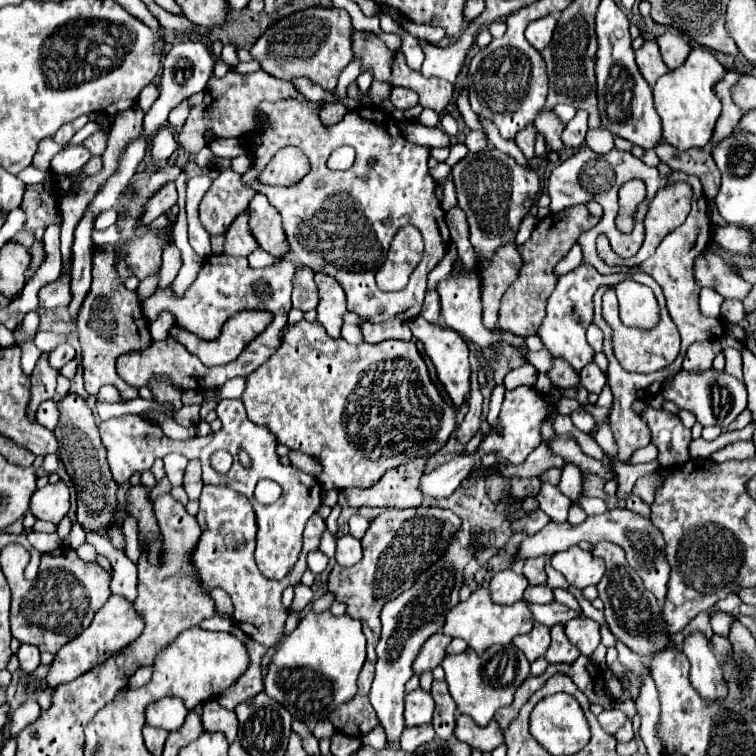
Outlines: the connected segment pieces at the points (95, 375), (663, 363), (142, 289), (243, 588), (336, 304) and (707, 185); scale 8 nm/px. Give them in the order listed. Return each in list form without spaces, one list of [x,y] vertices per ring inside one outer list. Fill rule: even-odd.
[[[101,245],[93,253],[93,285],[81,305],[81,315],[77,321],[77,331],[83,347],[83,377],[85,389],[89,393],[99,393],[103,385],[113,385],[121,391],[121,403],[139,397],[138,390],[129,387],[115,371],[115,361],[121,353],[139,351],[151,345],[152,338],[148,323],[139,307],[135,291],[127,291],[119,273],[115,269],[115,249],[111,245]]]
[[[637,273],[637,275],[633,275],[633,279],[637,279],[639,283],[643,283],[643,285],[653,289],[653,293],[657,297],[657,303],[659,303],[659,323],[653,329],[649,329],[649,331],[623,325],[621,319],[619,319],[617,295],[613,293],[612,287],[602,297],[602,314],[605,317],[605,321],[613,327],[613,347],[615,347],[615,355],[617,355],[619,363],[625,365],[629,372],[649,373],[649,371],[657,371],[661,367],[667,367],[667,365],[671,365],[677,359],[677,355],[679,355],[679,335],[677,335],[677,327],[673,327],[673,321],[669,319],[661,287],[645,273]]]
[[[157,271],[157,273],[153,273],[153,275],[147,275],[147,277],[143,279],[143,283],[141,283],[141,285],[139,285],[139,289],[137,289],[139,299],[149,297],[149,295],[157,289],[157,285],[159,285],[159,271]]]
[[[205,485],[199,497],[197,521],[201,525],[201,537],[197,547],[191,553],[191,565],[197,569],[203,591],[209,593],[215,587],[221,587],[223,591],[227,591],[235,607],[233,623],[243,633],[247,633],[253,641],[261,643],[267,649],[273,647],[281,639],[285,629],[285,619],[287,619],[287,609],[281,605],[281,593],[285,587],[301,583],[301,575],[307,569],[307,553],[319,549],[319,539],[327,527],[325,521],[317,513],[309,519],[303,535],[301,559],[297,561],[297,567],[293,567],[291,575],[287,575],[281,581],[271,581],[265,575],[261,575],[257,569],[255,555],[253,555],[257,521],[249,499],[245,499],[231,487]]]
[[[315,275],[315,283],[319,287],[319,305],[317,305],[317,321],[325,327],[327,335],[339,337],[343,313],[345,309],[345,293],[343,287],[329,275]]]
[[[661,143],[661,147],[655,149],[657,157],[667,163],[673,171],[683,171],[689,175],[697,175],[703,183],[703,191],[709,199],[717,195],[717,187],[721,185],[721,173],[717,171],[717,165],[713,165],[713,157],[705,149],[693,149],[693,151],[677,151],[675,147],[669,147],[669,143]]]

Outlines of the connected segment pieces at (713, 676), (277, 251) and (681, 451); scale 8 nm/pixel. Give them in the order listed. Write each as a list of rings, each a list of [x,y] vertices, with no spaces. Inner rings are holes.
[[[695,631],[683,641],[683,653],[691,663],[689,679],[691,685],[705,695],[705,699],[725,699],[727,697],[727,681],[717,661],[709,641],[703,633]]]
[[[259,193],[251,199],[249,207],[251,207],[249,225],[257,243],[261,245],[261,249],[269,251],[273,257],[283,259],[289,247],[285,241],[285,231],[281,225],[279,211],[267,201],[265,195],[259,195]]]
[[[651,407],[643,411],[643,419],[651,429],[651,443],[659,449],[657,457],[659,465],[677,467],[681,463],[687,463],[691,429],[685,429],[681,419],[663,409],[651,409]]]

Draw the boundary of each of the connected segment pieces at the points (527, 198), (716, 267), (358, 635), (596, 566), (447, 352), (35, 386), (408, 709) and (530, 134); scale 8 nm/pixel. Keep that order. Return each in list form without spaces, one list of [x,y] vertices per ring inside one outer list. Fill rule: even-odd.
[[[499,149],[483,153],[469,153],[453,167],[453,181],[457,189],[459,207],[467,215],[469,241],[477,257],[491,257],[499,247],[513,243],[521,219],[529,215],[535,193],[539,193],[539,175],[531,165],[517,165],[513,157]]]
[[[705,251],[697,257],[695,279],[701,287],[713,287],[719,291],[725,299],[743,301],[751,291],[751,283],[743,281],[739,273],[729,271],[725,261],[711,251]]]
[[[309,611],[299,621],[297,629],[279,643],[263,677],[263,691],[279,701],[297,721],[323,719],[355,697],[363,663],[365,635],[357,619],[351,619],[349,615],[335,617],[331,611]]]
[[[573,545],[565,551],[559,551],[551,557],[553,569],[563,573],[567,583],[585,589],[589,585],[597,585],[605,573],[605,563],[599,557],[593,557],[589,551]]]
[[[417,317],[417,319],[409,321],[409,327],[411,327],[413,337],[421,339],[425,353],[431,357],[431,361],[433,361],[433,365],[437,369],[439,381],[443,383],[443,387],[449,393],[449,397],[453,399],[453,403],[459,407],[467,399],[467,395],[469,395],[471,367],[469,367],[469,347],[467,347],[467,341],[457,331],[453,331],[453,329],[449,329],[445,325],[439,325],[439,323],[429,323],[423,317]]]
[[[47,353],[41,355],[41,359],[37,361],[33,373],[31,373],[31,403],[29,403],[29,419],[35,419],[33,411],[37,411],[35,407],[45,401],[45,399],[53,399],[55,397],[55,381],[59,371],[53,369],[47,363]]]
[[[417,689],[413,693],[407,693],[407,697],[405,697],[405,725],[415,727],[415,725],[429,723],[433,717],[433,709],[435,709],[435,701],[429,691]]]
[[[529,123],[525,129],[521,129],[515,137],[517,147],[525,153],[525,157],[531,161],[533,159],[533,147],[535,147],[535,139],[537,139],[537,129],[533,127],[533,123]]]

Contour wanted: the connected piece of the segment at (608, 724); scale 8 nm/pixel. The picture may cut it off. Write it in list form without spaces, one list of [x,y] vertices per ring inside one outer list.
[[[607,709],[599,715],[599,723],[601,727],[609,733],[609,735],[615,735],[619,727],[623,727],[623,723],[627,721],[629,717],[621,711],[621,709]]]

